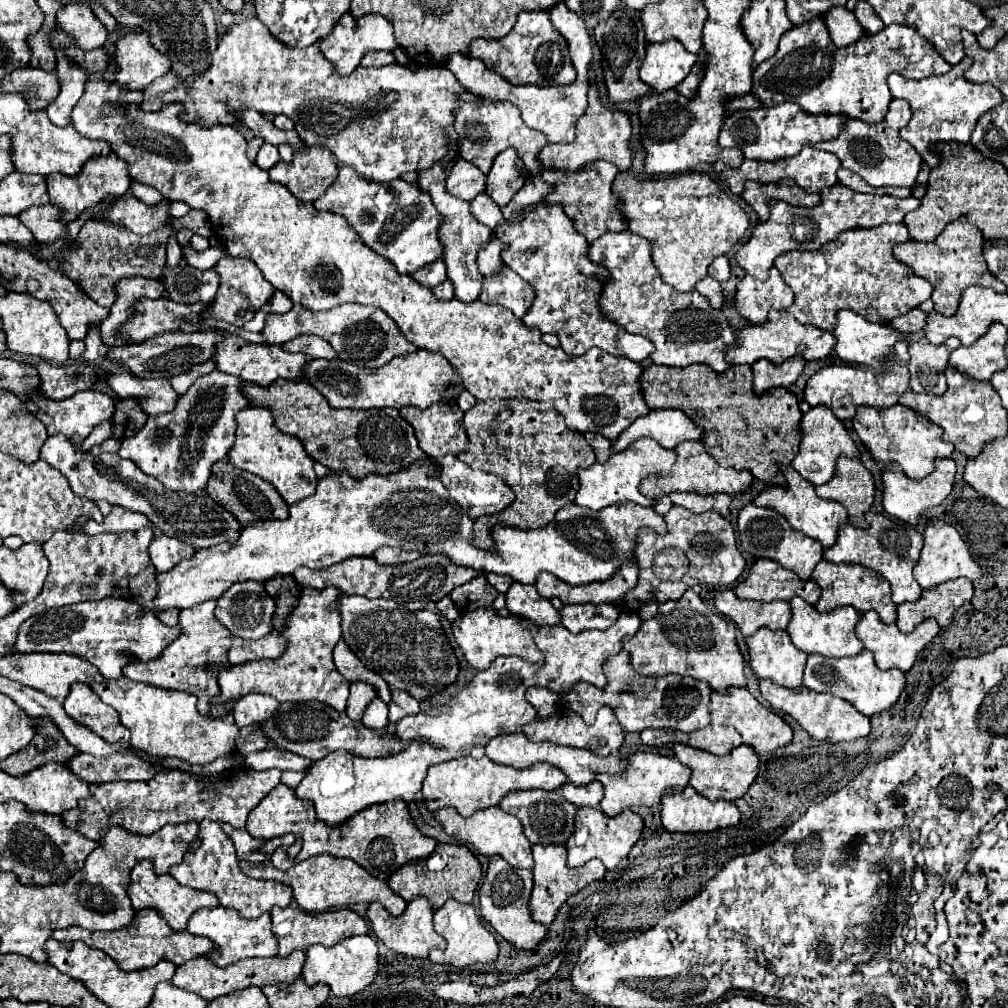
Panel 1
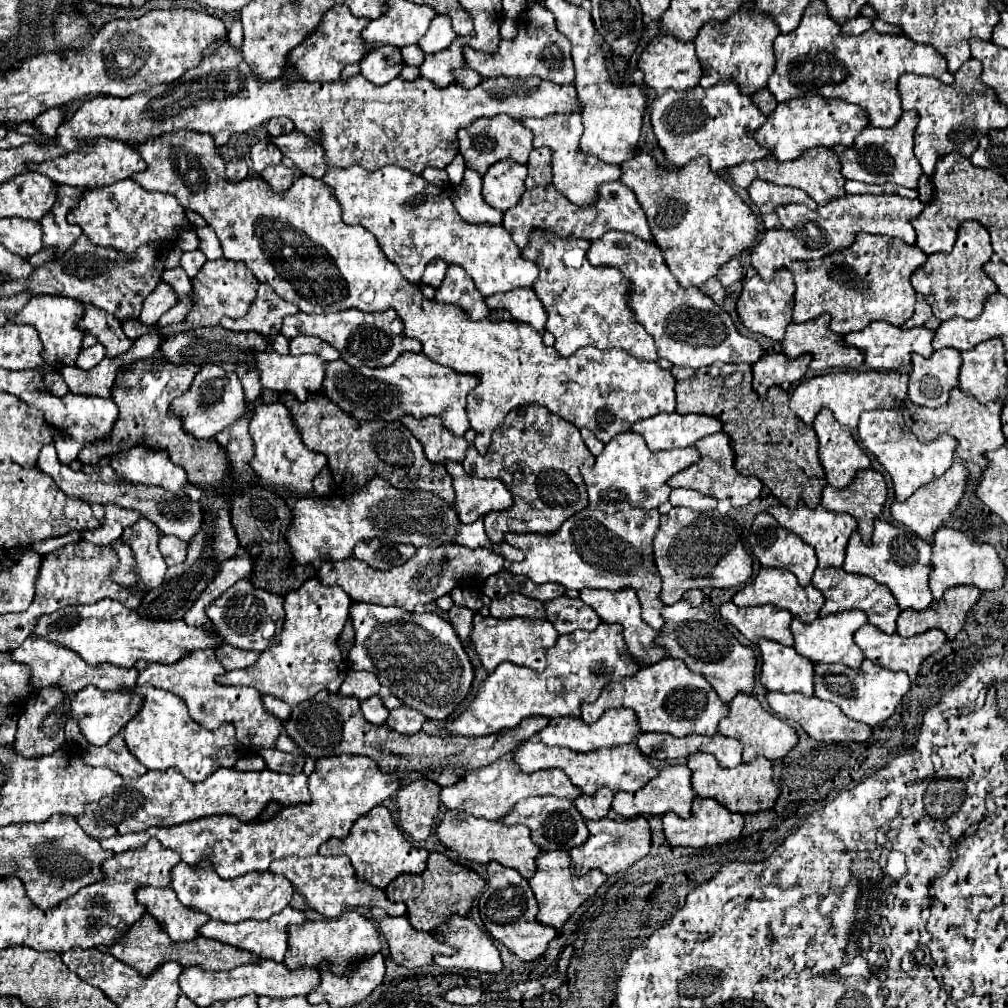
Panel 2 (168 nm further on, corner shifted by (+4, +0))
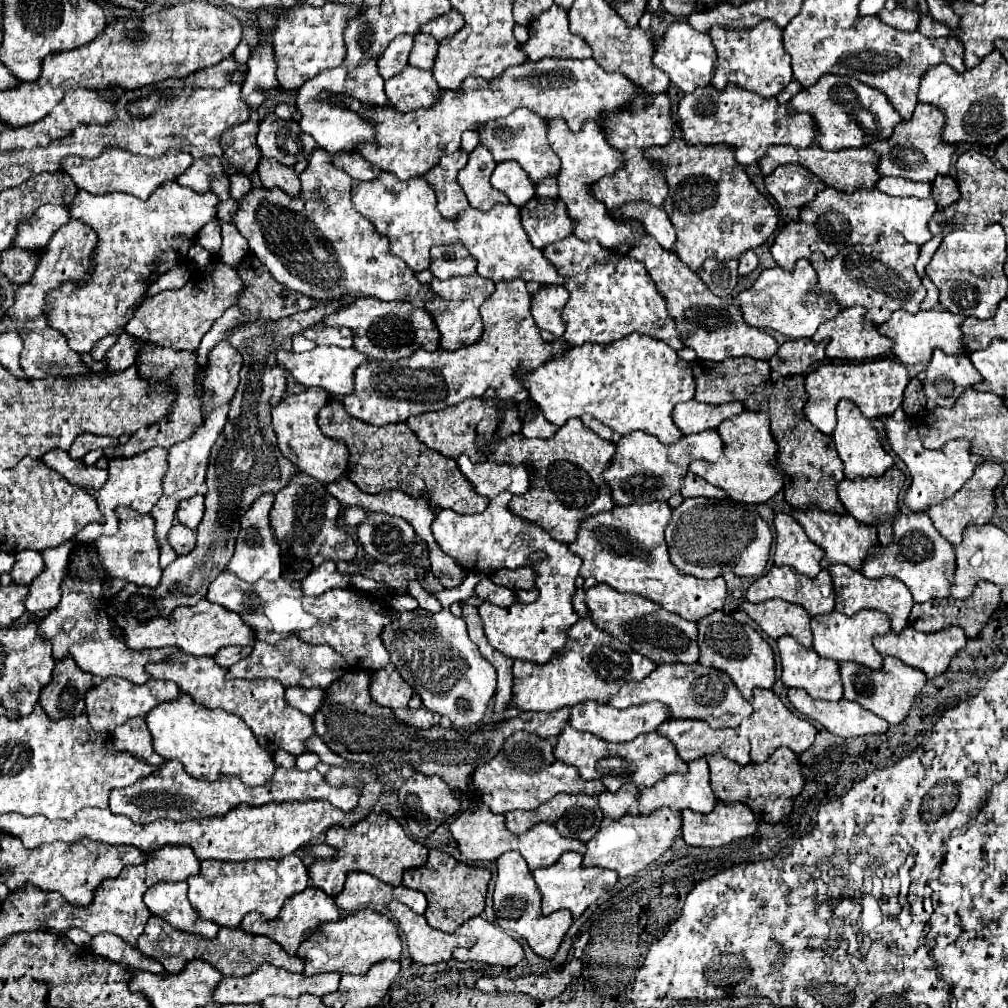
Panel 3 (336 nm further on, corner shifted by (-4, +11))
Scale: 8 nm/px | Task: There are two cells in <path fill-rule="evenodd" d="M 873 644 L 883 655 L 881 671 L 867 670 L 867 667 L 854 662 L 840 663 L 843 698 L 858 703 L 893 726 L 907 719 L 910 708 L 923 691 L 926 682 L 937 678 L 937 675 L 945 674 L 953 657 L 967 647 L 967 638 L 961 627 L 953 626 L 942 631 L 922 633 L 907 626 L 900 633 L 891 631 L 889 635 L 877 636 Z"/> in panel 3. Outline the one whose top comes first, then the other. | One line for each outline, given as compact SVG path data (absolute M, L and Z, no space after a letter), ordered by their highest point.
M907 626L900 633L891 631L889 635L877 636L873 644L883 656L894 657L909 667L916 667L931 680L937 678L937 675L945 674L953 657L956 657L961 649L967 647L967 638L961 627L953 626L942 631L922 633L914 630L912 626Z
M883 656L881 671L867 670L867 667L859 666L854 662L842 662L839 667L843 698L858 703L864 709L885 719L891 726L907 719L910 708L929 681L923 671L919 671L916 667L909 667L894 657Z

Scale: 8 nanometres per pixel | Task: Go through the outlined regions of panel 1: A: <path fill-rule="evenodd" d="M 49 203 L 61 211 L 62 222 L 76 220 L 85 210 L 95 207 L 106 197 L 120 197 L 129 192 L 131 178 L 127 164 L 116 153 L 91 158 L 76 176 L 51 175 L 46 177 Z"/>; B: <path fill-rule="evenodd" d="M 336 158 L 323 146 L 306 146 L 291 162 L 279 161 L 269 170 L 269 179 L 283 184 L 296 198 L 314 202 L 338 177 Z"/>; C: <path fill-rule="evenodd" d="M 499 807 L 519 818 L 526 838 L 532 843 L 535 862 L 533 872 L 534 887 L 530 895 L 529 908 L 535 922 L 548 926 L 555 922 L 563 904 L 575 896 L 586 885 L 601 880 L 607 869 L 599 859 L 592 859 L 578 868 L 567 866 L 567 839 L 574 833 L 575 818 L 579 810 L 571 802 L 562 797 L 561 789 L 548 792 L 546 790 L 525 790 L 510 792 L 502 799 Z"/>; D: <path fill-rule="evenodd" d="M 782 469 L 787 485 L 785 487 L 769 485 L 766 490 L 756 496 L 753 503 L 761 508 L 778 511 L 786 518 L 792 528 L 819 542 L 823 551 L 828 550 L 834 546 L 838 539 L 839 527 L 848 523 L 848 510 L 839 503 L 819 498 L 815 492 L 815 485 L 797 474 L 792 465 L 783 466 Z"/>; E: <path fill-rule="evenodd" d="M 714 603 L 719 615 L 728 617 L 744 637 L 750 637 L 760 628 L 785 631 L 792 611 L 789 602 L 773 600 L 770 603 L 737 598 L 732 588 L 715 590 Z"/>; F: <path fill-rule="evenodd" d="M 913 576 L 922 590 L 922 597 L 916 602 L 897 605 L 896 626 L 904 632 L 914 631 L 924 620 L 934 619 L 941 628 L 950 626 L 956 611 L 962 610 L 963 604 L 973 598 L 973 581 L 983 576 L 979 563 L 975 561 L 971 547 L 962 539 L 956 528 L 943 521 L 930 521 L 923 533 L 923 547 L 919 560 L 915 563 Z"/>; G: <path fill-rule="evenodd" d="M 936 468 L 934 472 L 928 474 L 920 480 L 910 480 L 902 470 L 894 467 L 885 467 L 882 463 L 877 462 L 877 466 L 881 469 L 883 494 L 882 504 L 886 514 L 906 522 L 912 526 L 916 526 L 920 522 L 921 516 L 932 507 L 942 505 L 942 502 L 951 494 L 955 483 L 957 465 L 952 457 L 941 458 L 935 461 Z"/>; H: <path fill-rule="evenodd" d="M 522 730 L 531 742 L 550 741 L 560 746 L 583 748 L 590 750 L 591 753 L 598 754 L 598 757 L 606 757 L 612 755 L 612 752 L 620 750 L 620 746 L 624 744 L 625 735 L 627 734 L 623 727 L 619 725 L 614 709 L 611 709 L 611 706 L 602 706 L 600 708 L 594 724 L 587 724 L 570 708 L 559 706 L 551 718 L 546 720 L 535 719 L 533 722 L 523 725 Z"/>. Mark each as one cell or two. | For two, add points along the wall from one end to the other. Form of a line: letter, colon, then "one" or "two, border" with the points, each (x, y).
A: one
B: one
C: two, border (532, 845), (548, 845), (564, 845)
D: one
E: one
F: two, border (972, 581), (968, 577), (960, 576), (923, 589)
G: one
H: one

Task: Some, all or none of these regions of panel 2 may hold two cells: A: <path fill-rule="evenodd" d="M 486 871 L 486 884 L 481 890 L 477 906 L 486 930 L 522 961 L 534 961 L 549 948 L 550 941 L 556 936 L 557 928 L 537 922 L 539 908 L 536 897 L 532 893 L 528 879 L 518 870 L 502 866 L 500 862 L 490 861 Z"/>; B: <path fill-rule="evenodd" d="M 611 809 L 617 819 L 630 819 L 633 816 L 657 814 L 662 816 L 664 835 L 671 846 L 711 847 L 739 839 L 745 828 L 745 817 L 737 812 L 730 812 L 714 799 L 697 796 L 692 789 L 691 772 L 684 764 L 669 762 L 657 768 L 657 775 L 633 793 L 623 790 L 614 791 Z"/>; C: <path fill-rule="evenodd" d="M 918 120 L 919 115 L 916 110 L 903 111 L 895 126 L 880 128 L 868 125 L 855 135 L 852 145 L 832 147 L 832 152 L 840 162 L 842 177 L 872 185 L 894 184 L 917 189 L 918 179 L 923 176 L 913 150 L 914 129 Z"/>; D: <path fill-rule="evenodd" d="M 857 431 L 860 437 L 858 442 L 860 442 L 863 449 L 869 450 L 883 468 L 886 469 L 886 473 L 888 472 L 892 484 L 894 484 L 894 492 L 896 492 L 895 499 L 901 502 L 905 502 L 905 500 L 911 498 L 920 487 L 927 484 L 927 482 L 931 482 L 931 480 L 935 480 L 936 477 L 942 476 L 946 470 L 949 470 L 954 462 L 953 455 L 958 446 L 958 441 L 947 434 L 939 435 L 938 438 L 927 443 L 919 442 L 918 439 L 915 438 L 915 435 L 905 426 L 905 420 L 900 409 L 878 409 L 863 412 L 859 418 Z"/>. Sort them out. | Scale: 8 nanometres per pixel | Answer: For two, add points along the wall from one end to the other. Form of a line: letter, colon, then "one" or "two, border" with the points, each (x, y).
A: one
B: two, border (696, 794), (687, 817), (680, 817), (670, 810), (662, 816)
C: one
D: one

